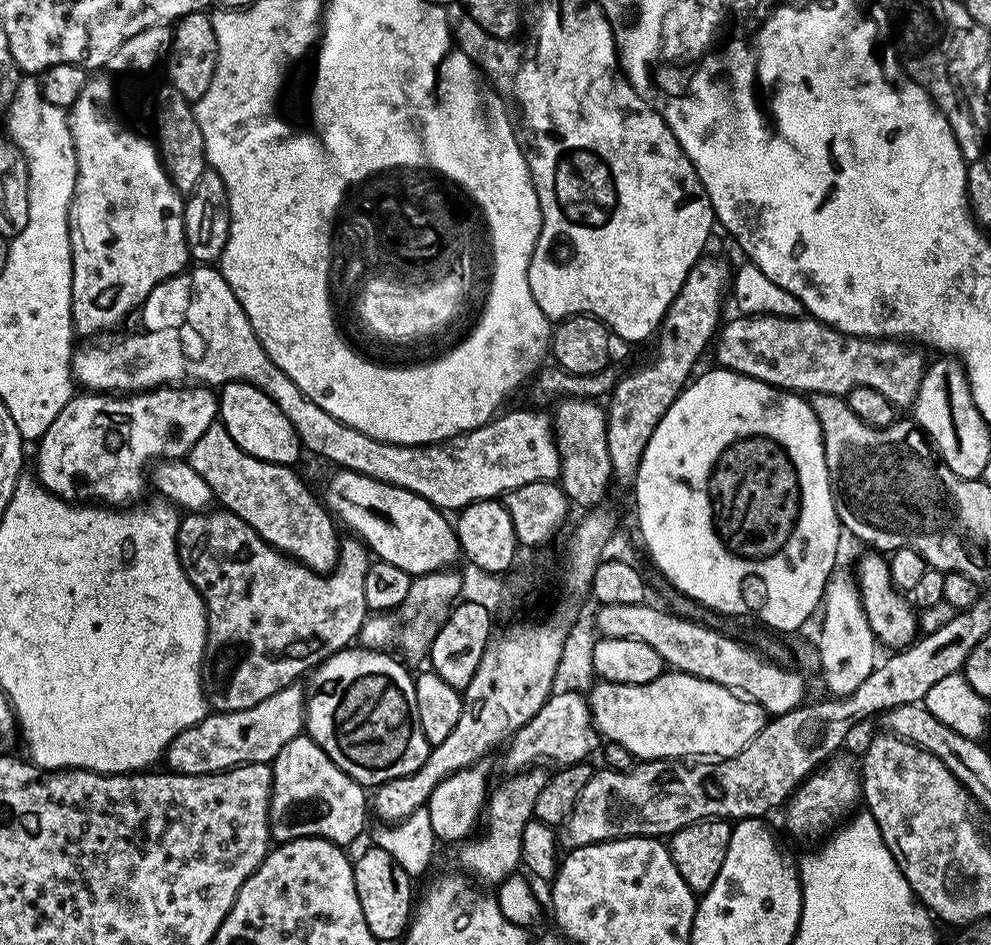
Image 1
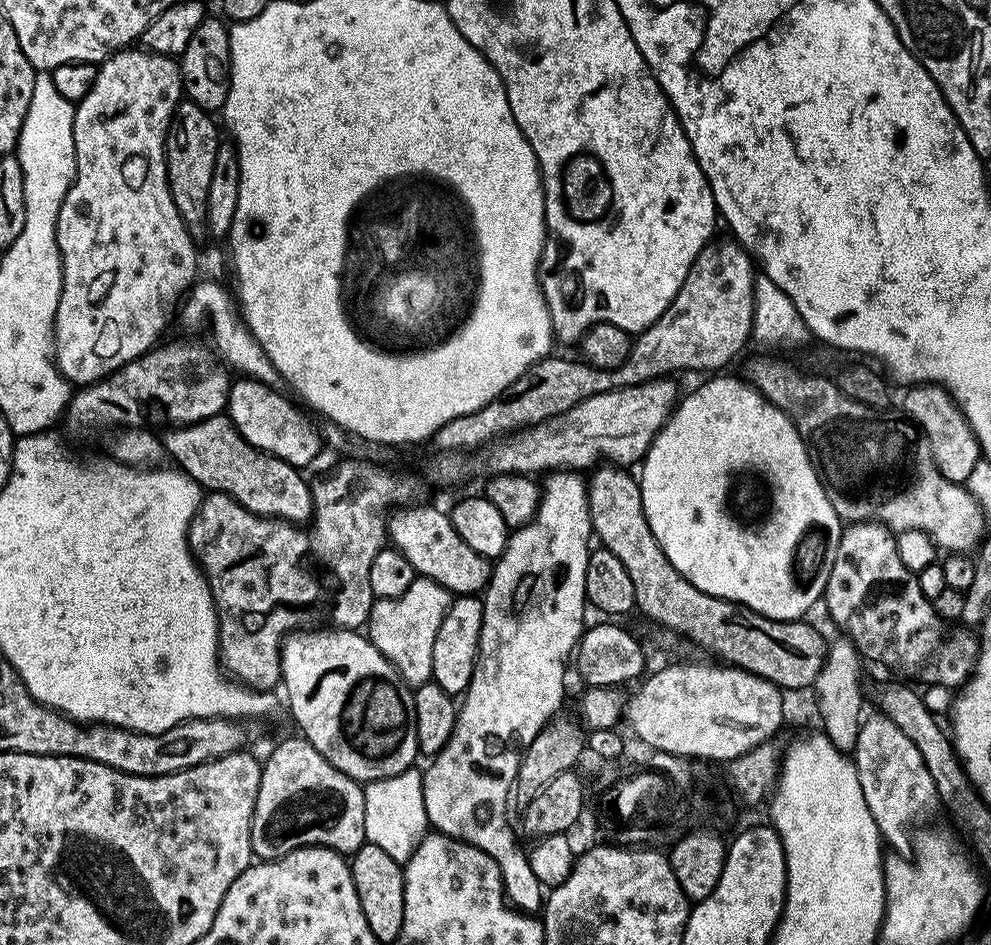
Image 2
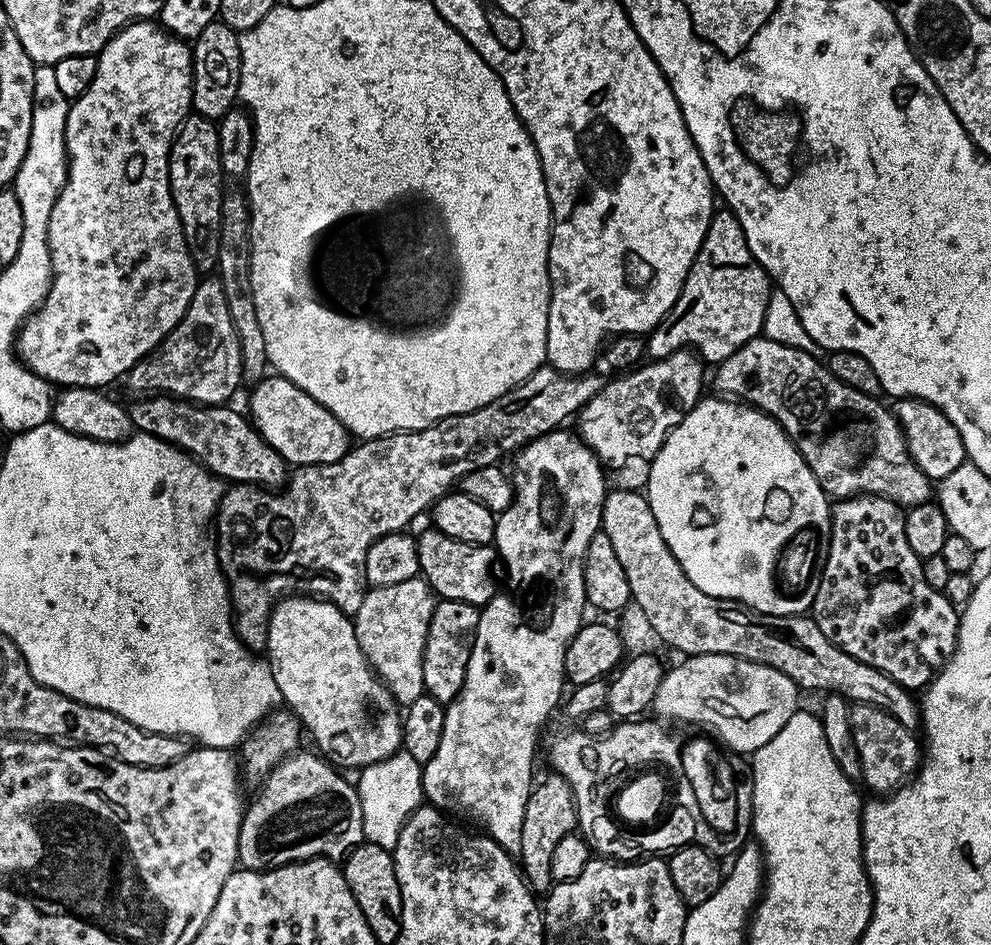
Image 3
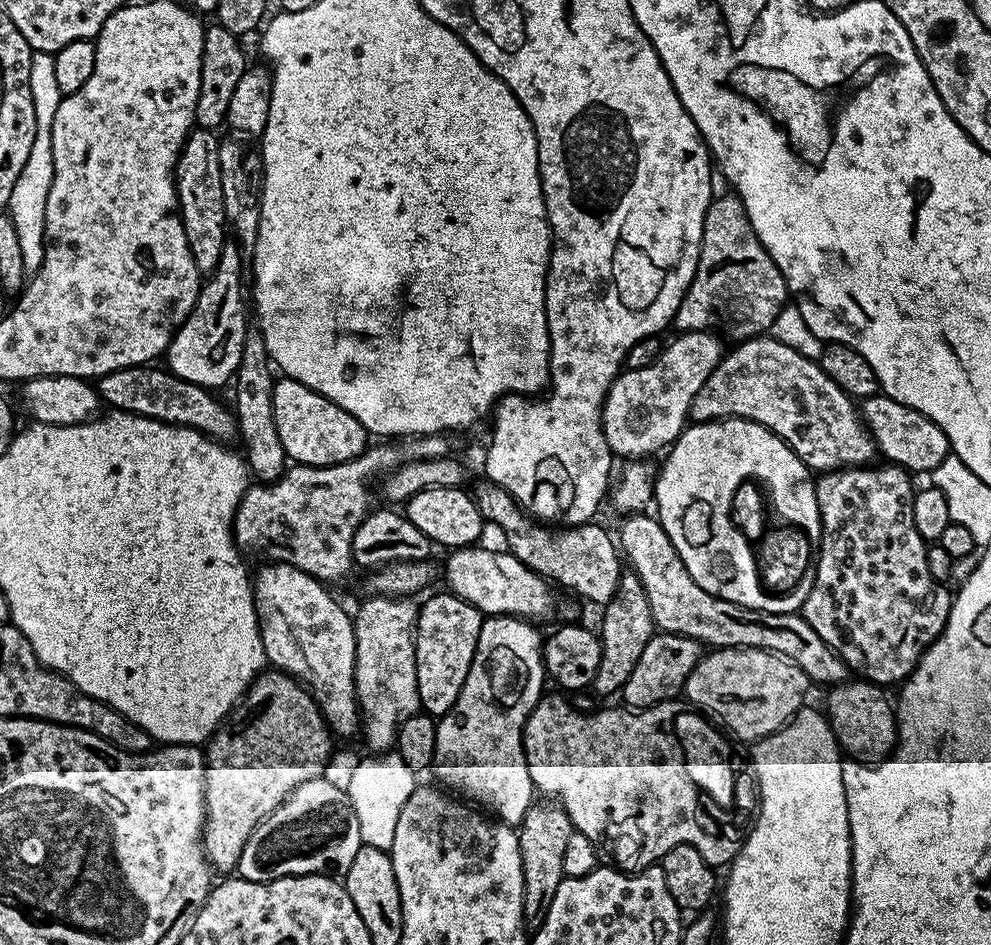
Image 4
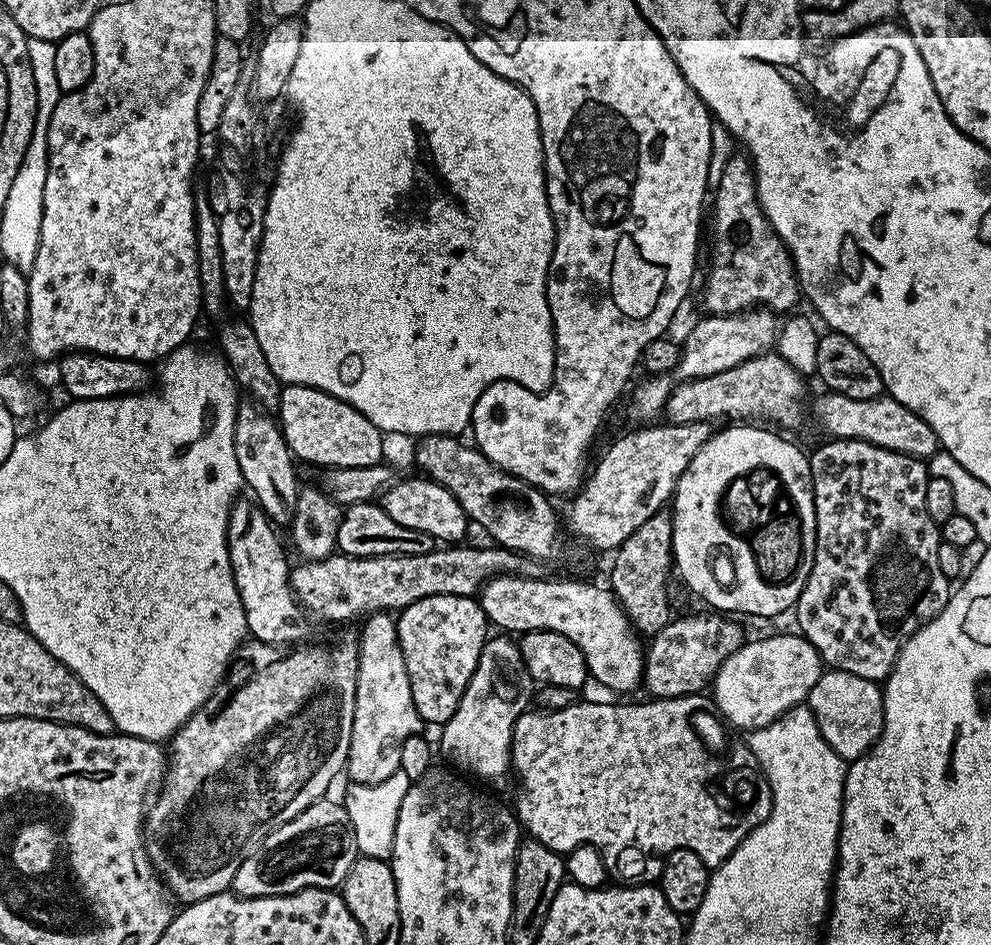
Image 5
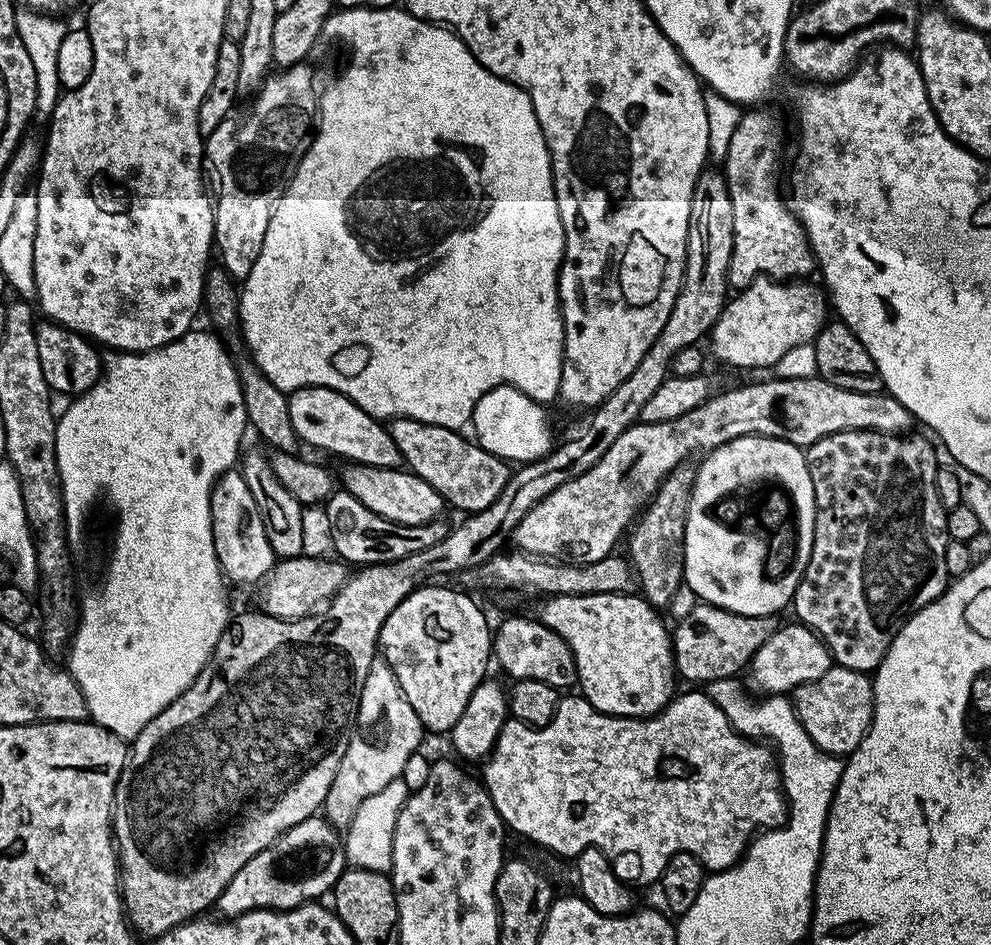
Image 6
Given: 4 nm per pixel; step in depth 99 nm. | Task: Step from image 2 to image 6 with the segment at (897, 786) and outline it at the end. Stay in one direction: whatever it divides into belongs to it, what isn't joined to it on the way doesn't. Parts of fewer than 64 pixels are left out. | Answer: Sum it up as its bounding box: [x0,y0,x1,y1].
[790,666,872,758]

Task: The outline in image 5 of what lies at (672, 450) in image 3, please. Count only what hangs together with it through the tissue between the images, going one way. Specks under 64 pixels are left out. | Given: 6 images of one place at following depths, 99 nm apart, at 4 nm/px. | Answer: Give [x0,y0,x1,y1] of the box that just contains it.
[670,422,816,616]

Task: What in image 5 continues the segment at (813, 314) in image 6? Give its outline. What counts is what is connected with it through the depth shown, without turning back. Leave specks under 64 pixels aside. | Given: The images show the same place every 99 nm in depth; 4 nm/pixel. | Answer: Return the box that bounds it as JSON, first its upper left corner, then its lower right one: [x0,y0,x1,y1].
[674,306,778,381]

